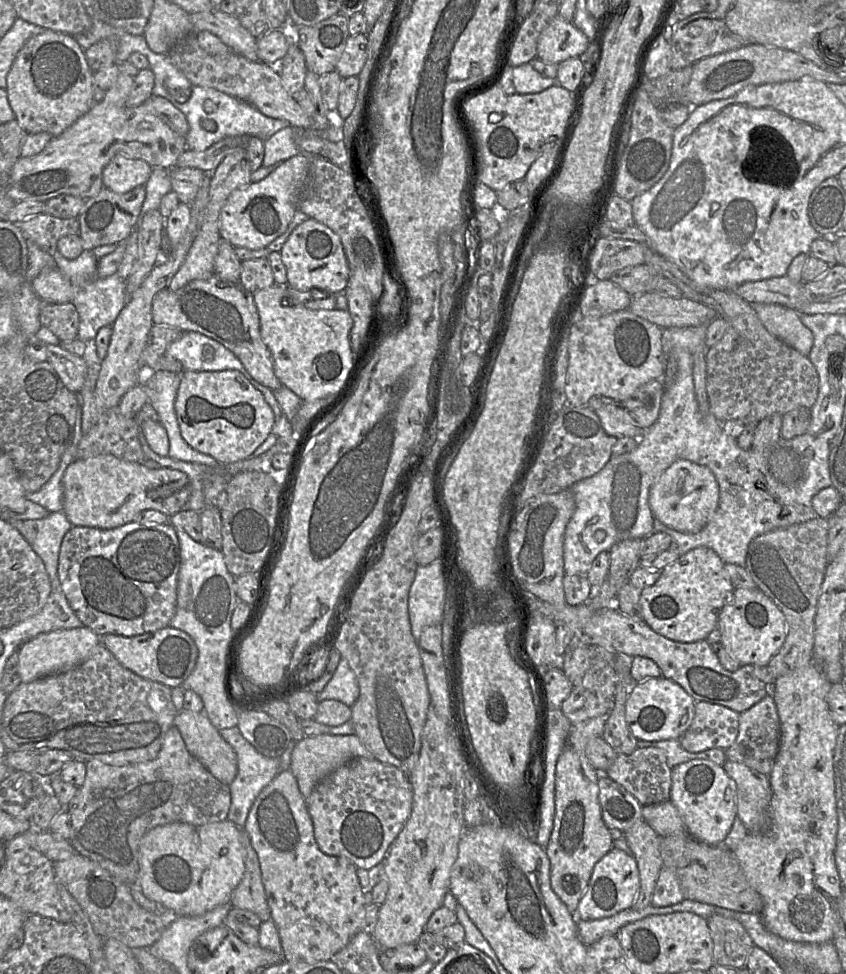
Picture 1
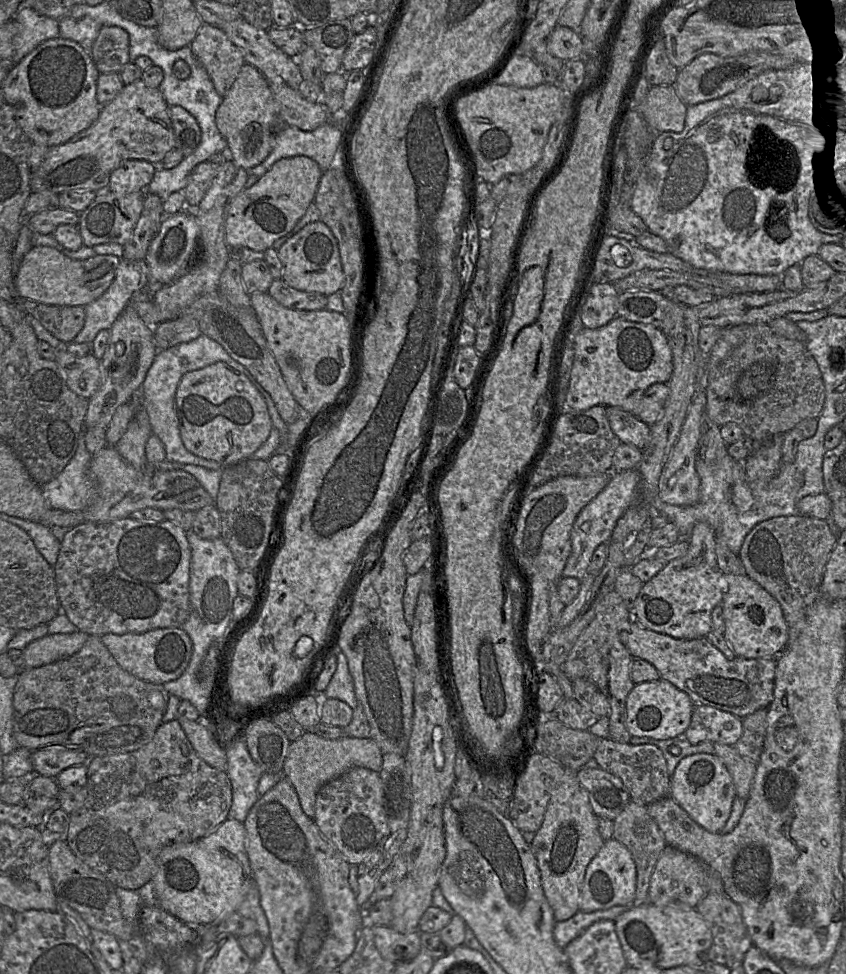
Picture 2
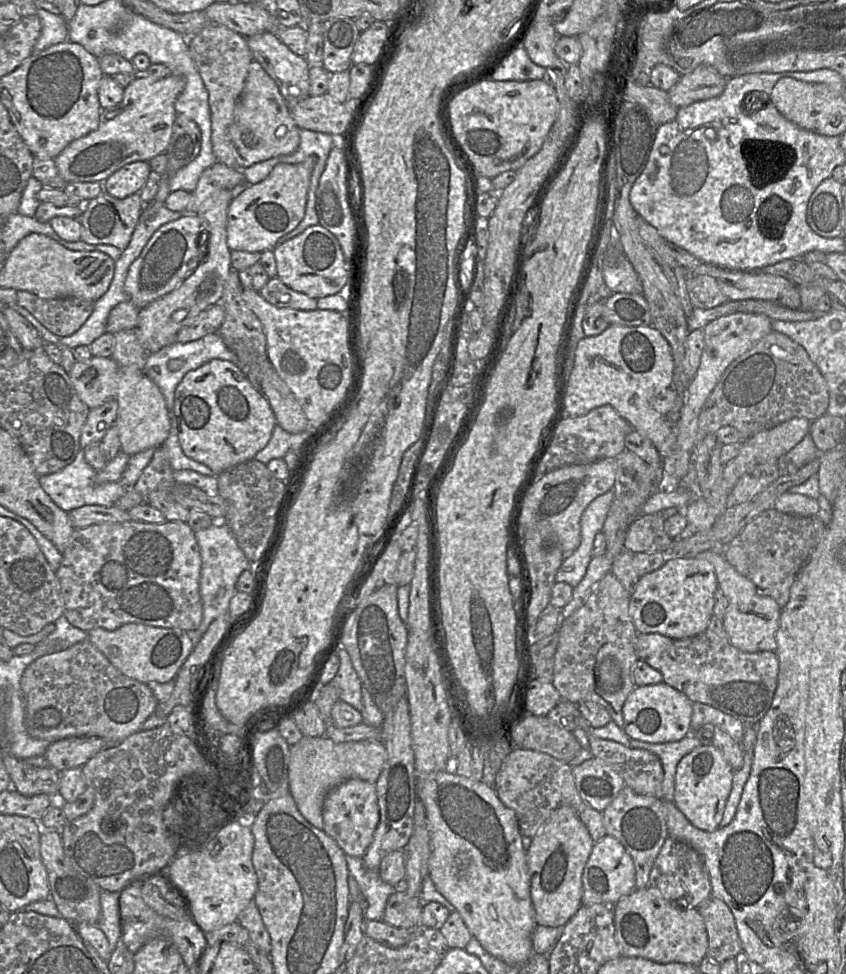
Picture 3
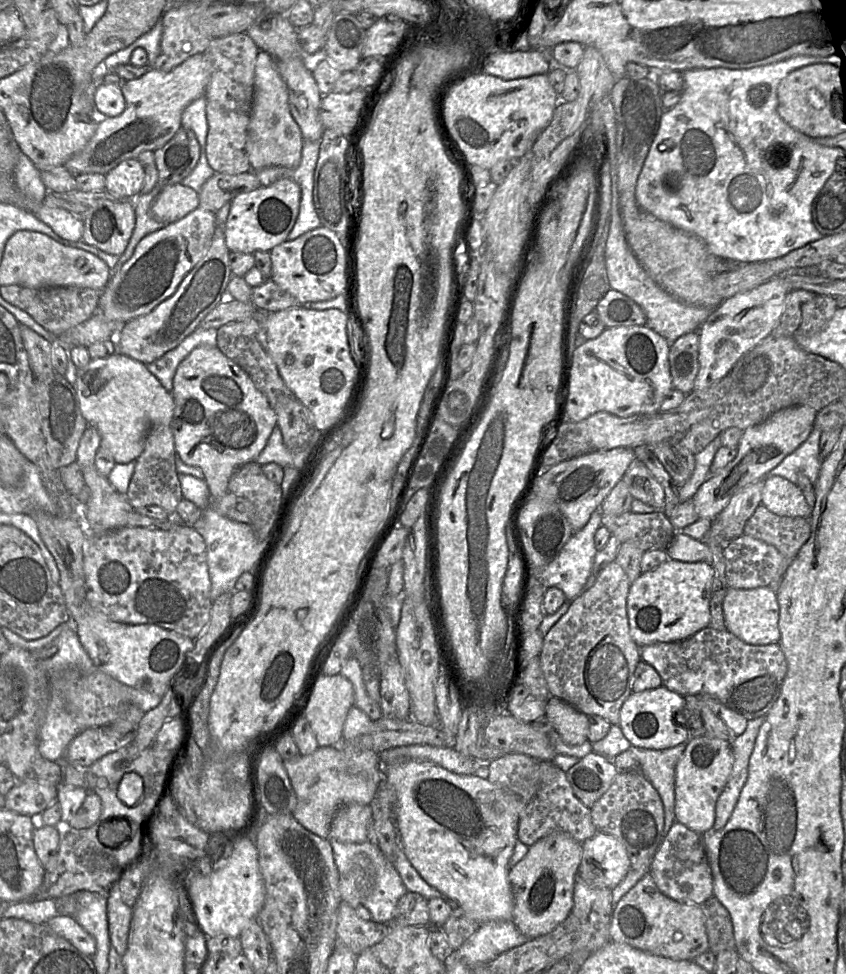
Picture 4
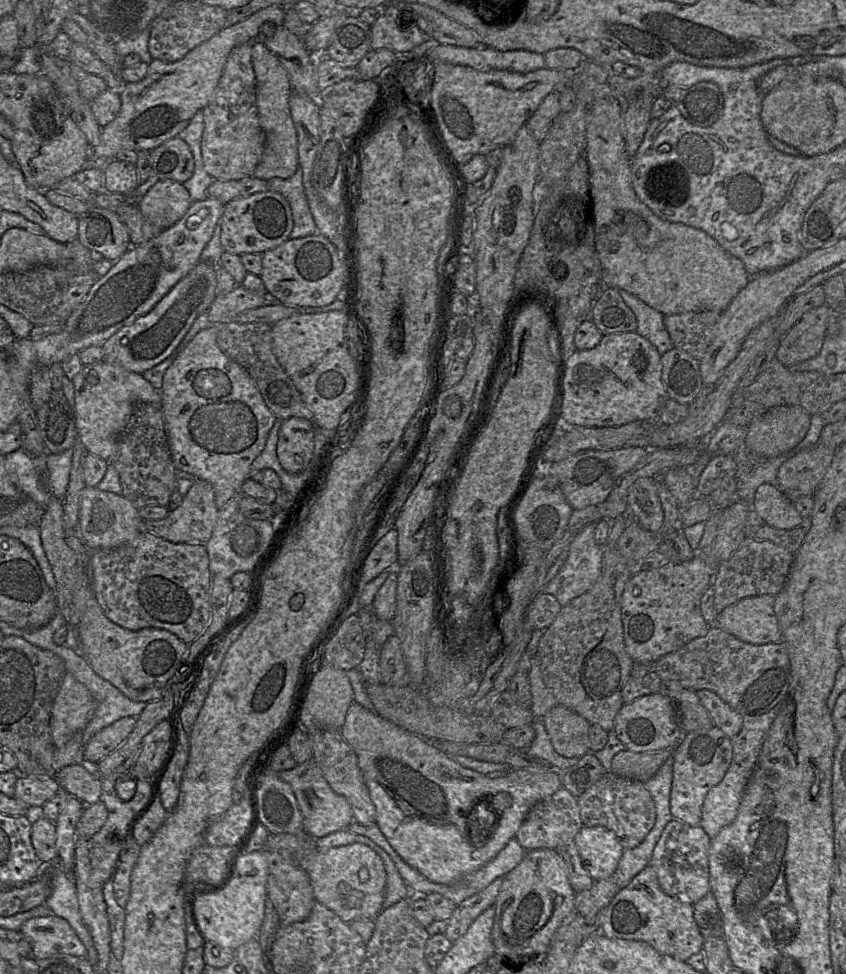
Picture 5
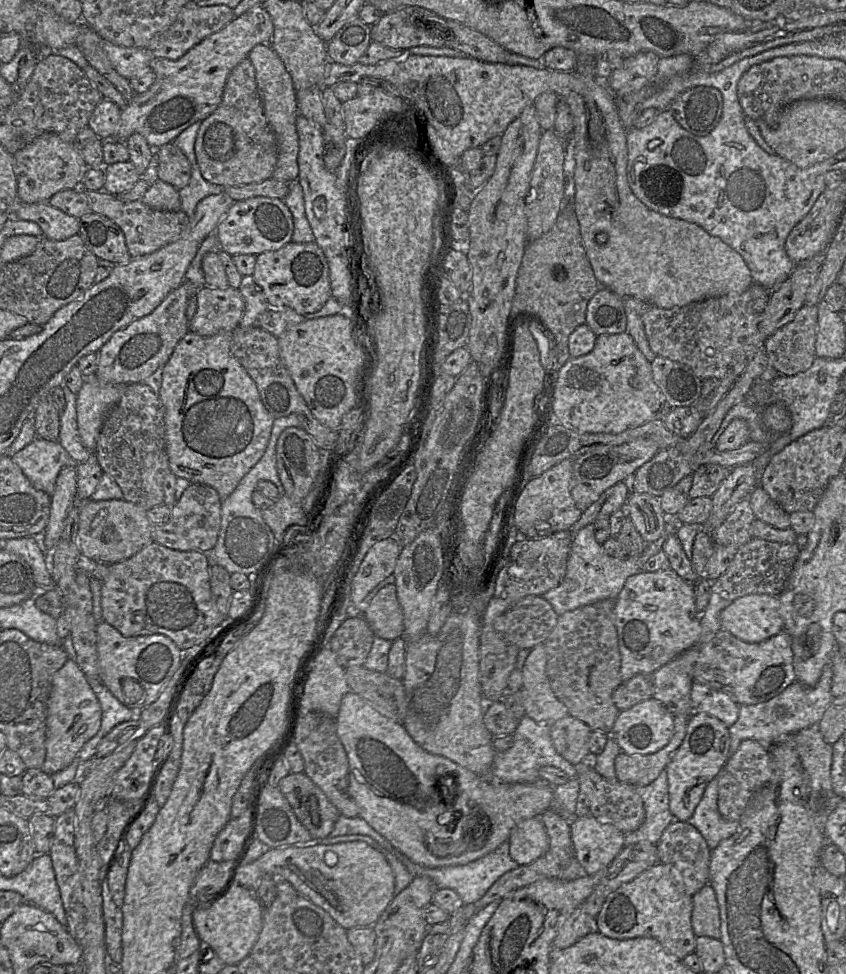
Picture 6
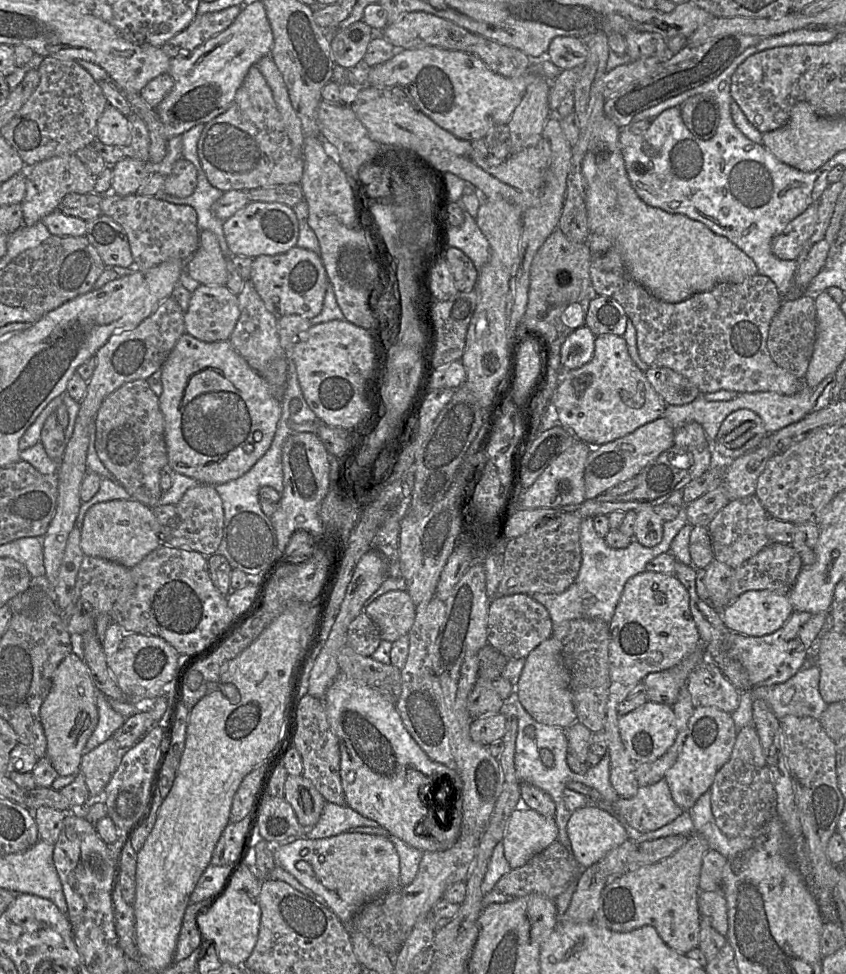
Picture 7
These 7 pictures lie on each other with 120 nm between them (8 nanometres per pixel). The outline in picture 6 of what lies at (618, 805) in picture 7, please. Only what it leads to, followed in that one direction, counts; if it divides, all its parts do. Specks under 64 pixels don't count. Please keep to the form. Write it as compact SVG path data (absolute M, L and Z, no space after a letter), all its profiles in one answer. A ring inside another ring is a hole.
M665 769L649 785L635 787L645 809L645 821L635 831L624 834L624 845L649 842L657 845L664 830L675 820L670 811Z

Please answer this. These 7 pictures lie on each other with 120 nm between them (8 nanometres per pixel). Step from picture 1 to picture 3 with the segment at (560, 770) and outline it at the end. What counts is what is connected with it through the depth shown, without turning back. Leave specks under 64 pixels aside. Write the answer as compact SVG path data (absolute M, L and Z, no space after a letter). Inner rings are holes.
M569 805L556 808L532 839L527 865L537 926L564 926L578 911L582 905L582 874L594 843L587 827Z

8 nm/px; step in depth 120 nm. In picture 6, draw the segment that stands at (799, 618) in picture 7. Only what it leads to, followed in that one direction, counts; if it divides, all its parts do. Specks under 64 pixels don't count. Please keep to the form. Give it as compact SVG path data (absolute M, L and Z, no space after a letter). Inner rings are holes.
M784 629L758 643L748 643L725 630L719 630L710 641L695 648L699 649L699 653L691 673L693 682L726 693L738 705L766 702L796 681L792 640Z

